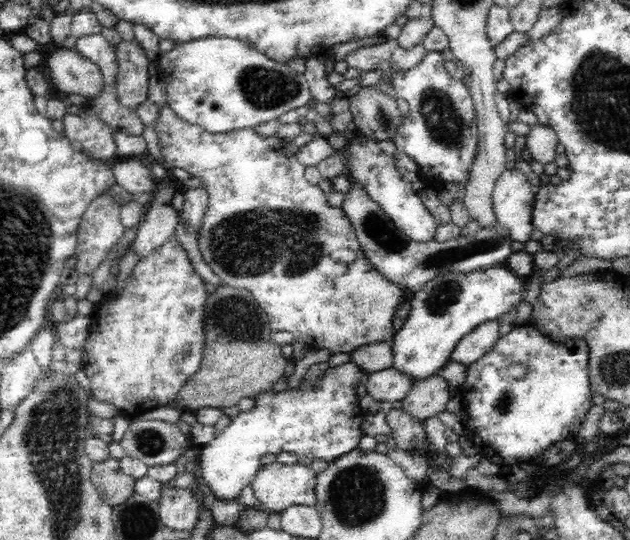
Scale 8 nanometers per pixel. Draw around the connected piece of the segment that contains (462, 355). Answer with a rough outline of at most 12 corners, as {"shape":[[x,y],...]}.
{"shape":[[497,320],[467,333],[451,351],[466,366],[491,351],[502,335]]}

